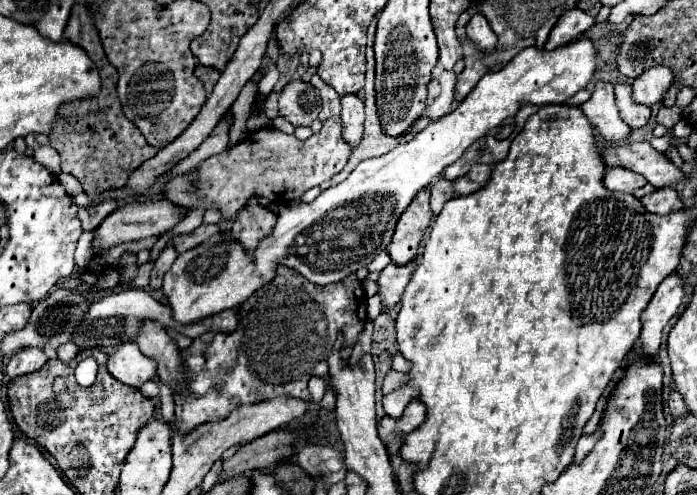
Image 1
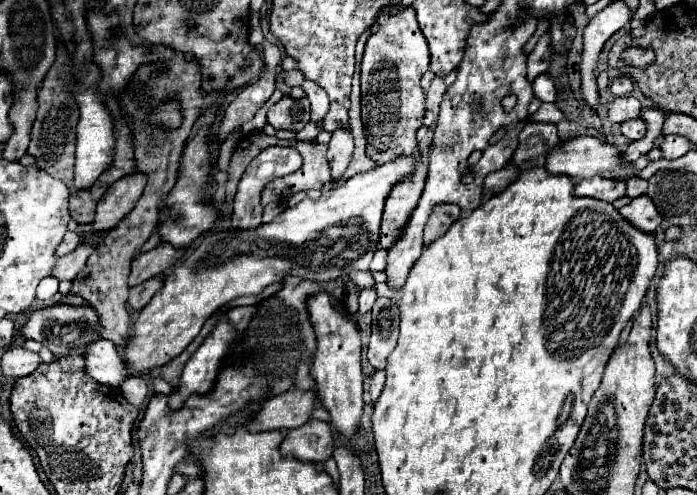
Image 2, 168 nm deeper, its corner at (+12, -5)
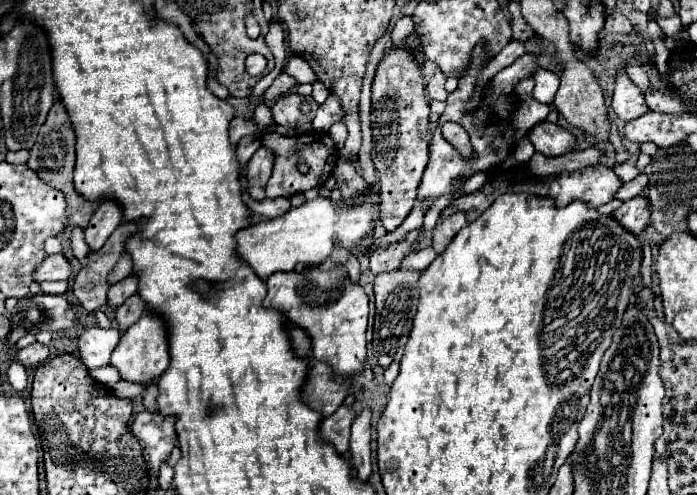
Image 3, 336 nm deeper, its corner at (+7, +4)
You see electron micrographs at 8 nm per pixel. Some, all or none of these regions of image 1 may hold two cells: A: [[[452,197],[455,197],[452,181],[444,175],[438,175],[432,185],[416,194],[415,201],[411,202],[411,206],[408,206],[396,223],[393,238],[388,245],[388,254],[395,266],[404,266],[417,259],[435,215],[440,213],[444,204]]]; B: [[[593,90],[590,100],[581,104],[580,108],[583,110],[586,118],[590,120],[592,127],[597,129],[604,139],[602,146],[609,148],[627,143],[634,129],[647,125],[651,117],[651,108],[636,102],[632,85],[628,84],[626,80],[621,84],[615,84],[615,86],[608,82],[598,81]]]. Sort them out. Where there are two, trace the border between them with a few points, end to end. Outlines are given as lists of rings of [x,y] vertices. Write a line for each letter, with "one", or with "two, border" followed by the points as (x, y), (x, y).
A: two, border (429, 187), (429, 208), (435, 214)
B: two, border (614, 86), (614, 100), (619, 116), (633, 129)

